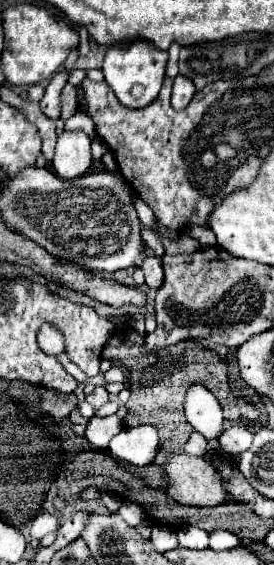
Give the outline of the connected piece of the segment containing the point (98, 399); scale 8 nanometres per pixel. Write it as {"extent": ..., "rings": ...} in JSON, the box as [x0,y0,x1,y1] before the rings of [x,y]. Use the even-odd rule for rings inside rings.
{"extent":[85,387,109,409],"rings":[[[95,387],[93,393],[89,393],[89,395],[85,397],[85,401],[91,403],[95,409],[99,409],[101,405],[105,405],[105,403],[109,401],[109,393],[107,393],[105,387]]]}

